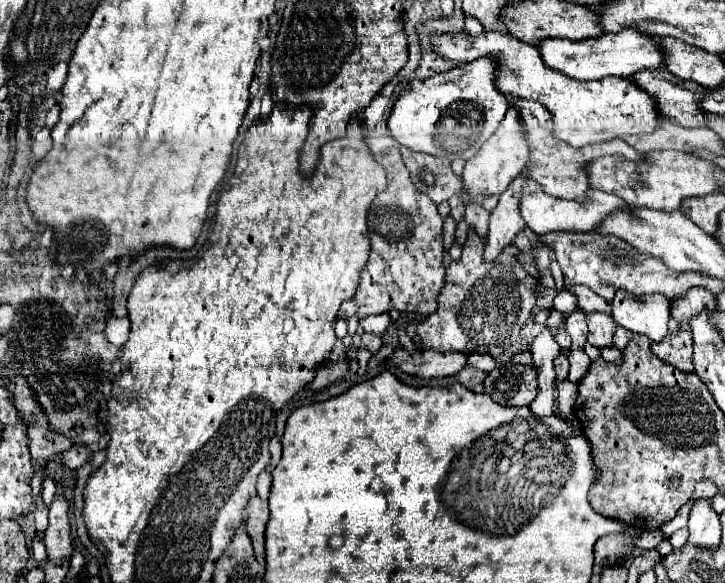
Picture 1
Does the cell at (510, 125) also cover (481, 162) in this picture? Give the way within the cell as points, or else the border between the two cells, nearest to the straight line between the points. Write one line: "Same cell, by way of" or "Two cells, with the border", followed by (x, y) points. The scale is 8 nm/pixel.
Same cell, by way of (507, 152)

